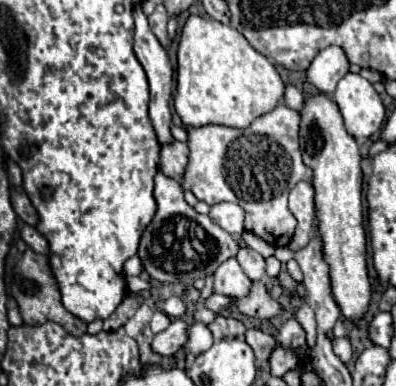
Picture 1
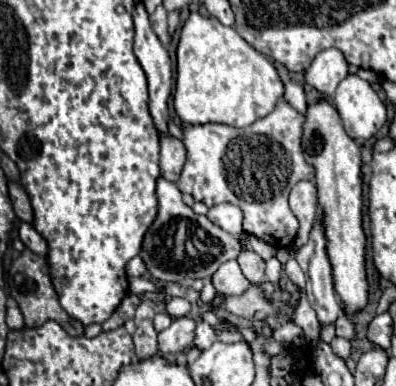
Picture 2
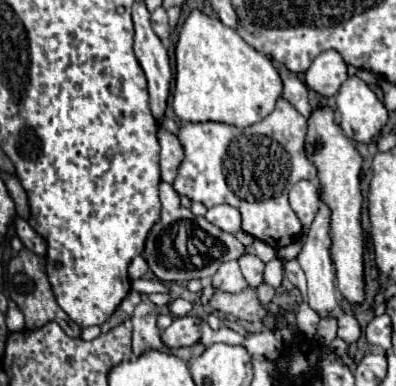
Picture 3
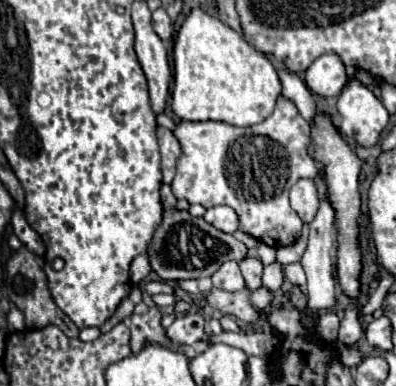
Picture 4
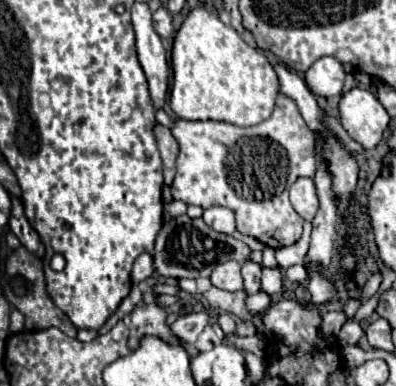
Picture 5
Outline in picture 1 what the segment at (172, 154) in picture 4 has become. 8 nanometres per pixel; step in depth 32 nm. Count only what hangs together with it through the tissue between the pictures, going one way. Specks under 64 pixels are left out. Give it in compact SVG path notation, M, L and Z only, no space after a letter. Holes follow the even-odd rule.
M172 140L162 144L162 152L160 152L160 170L168 176L174 178L176 182L182 180L184 176L184 168L188 162L188 146L184 142Z

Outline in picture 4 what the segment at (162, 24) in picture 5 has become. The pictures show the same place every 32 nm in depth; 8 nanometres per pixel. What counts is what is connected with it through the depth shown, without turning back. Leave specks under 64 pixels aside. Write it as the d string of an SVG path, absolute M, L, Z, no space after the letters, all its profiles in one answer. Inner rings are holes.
M158 8L158 10L152 14L152 26L154 26L156 34L158 34L162 40L170 40L170 38L172 38L172 32L174 32L172 20L170 20L170 16L166 14L164 8Z

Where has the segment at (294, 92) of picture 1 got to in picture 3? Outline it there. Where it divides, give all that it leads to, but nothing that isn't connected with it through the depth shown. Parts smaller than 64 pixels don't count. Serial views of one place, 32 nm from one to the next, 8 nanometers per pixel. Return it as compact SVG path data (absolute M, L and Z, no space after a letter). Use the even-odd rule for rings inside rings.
M288 74L282 82L284 82L284 94L282 94L282 96L284 96L290 104L294 104L294 108L296 108L304 118L310 118L314 106L310 104L306 84L304 84L300 78L296 78L294 74Z

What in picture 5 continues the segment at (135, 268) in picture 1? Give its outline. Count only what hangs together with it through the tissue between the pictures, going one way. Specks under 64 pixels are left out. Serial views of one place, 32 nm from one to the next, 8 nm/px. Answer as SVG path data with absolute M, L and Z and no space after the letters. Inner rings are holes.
M144 252L136 258L136 264L132 268L132 282L140 284L142 280L150 278L152 272L154 272L154 258L148 252Z

